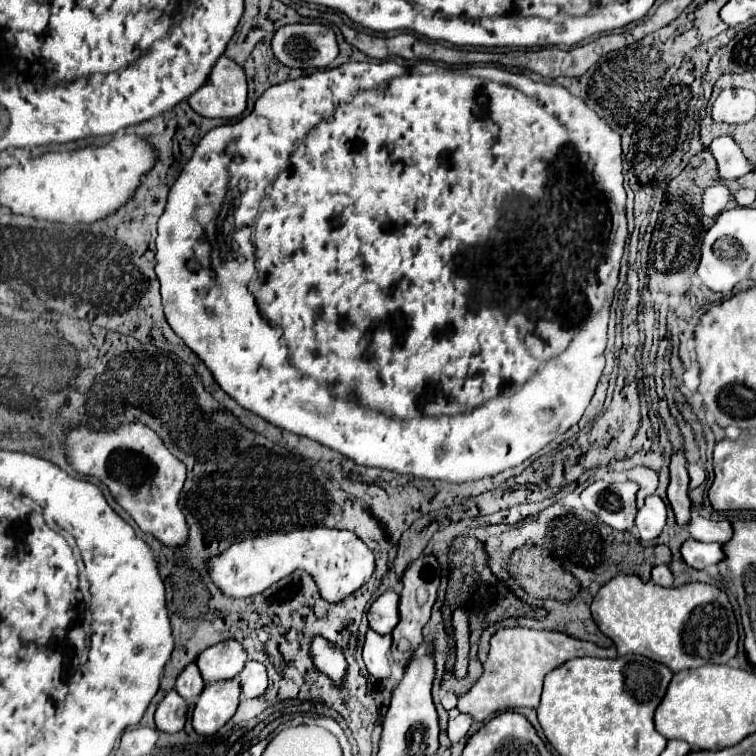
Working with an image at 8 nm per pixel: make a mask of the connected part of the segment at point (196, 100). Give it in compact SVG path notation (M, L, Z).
M220 56L208 82L188 98L194 112L206 118L238 118L246 108L246 76L234 60Z

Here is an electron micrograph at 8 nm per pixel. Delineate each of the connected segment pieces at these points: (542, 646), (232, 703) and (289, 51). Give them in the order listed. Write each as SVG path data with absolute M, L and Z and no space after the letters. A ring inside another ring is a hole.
M498 628L490 640L490 654L484 662L484 674L470 688L468 694L458 698L458 710L470 714L476 722L488 720L494 712L510 708L536 708L540 702L540 690L544 676L576 656L616 658L616 648L600 648L594 642L578 640L562 632L532 630L532 628Z
M222 680L206 684L202 690L194 714L192 726L200 736L216 734L236 712L240 696L238 680Z
M286 24L274 34L272 52L288 68L326 68L338 56L338 44L326 24Z

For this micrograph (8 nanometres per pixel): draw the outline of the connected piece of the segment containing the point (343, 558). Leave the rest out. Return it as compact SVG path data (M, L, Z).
M302 528L286 534L274 532L270 536L240 540L222 554L206 560L206 570L218 590L230 598L246 598L264 592L276 584L276 580L286 578L292 570L304 570L314 576L324 600L340 602L370 580L374 572L374 556L368 546L350 530Z

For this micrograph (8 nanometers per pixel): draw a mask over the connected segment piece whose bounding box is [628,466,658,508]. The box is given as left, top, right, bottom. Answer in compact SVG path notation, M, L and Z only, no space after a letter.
M638 466L638 468L632 468L628 472L628 478L640 486L638 496L636 496L636 504L640 508L644 504L644 498L650 496L656 490L656 486L658 486L658 474L654 470L650 470L650 468Z

